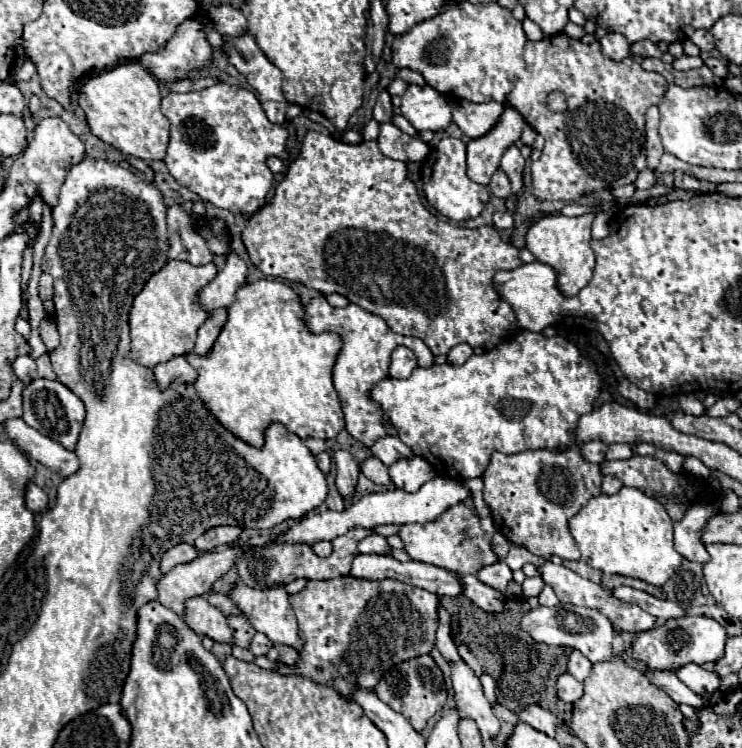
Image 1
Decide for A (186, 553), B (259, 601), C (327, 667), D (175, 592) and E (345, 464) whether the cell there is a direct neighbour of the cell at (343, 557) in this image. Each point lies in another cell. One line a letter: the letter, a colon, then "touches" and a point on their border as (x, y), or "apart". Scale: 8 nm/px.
A: apart
B: touches (259, 588)
C: touches (329, 578)
D: touches (238, 557)
E: apart

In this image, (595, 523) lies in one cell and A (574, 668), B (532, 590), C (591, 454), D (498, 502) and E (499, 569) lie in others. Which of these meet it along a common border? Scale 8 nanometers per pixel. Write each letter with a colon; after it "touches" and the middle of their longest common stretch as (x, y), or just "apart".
A: apart
B: apart
C: apart
D: touches (569, 528)
E: apart

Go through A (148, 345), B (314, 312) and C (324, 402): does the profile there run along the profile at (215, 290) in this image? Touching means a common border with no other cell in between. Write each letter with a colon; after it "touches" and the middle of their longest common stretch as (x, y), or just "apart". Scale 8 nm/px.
A: touches (200, 291)
B: apart
C: touches (236, 293)

